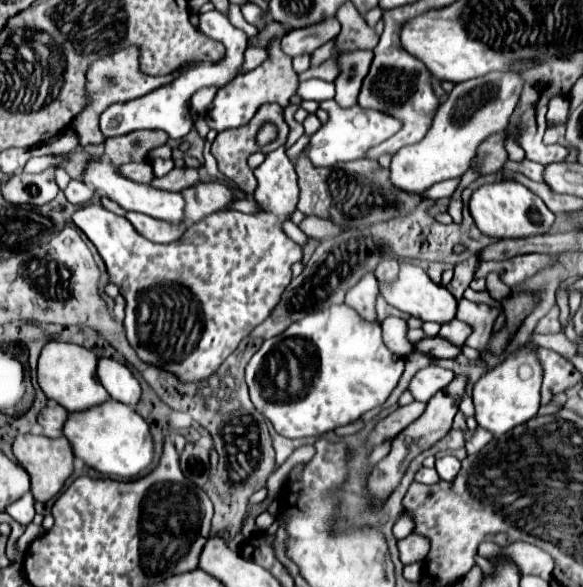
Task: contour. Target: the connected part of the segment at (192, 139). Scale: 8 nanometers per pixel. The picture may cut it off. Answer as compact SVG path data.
M195 127L187 133L185 141L189 141L189 143L191 143L191 155L193 155L193 157L197 157L197 159L201 161L201 159L203 159L203 155L201 155L201 153L203 153L203 143L205 143L205 139L197 133L197 129L195 129Z

